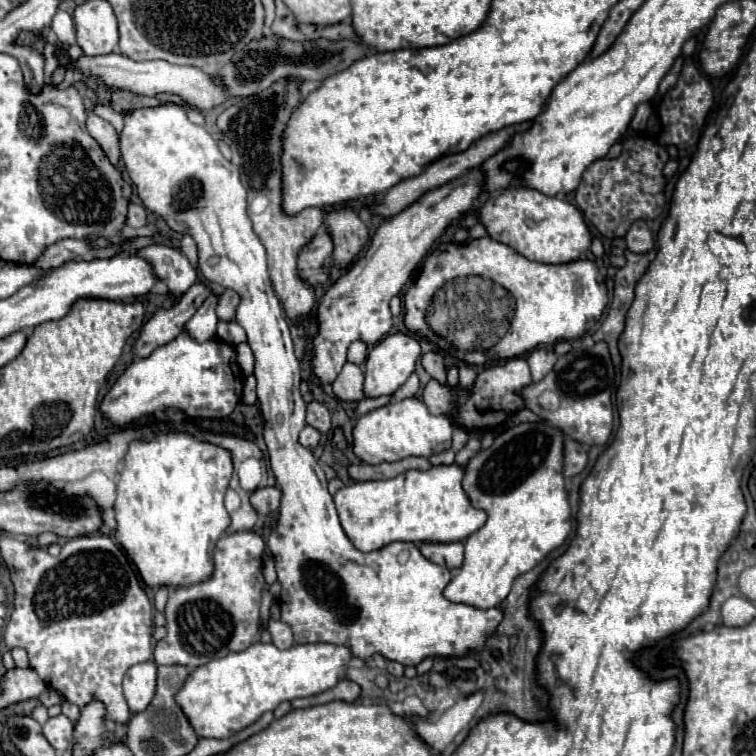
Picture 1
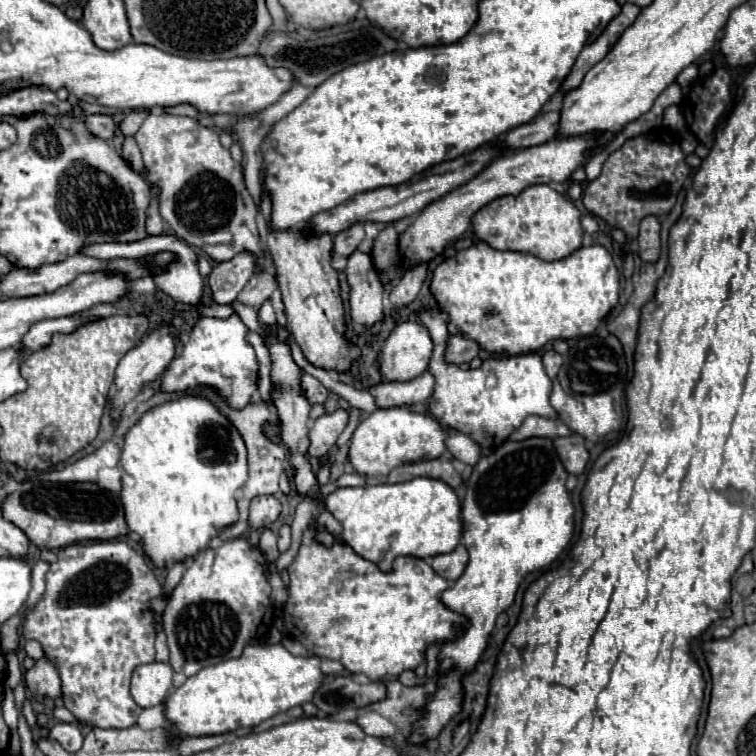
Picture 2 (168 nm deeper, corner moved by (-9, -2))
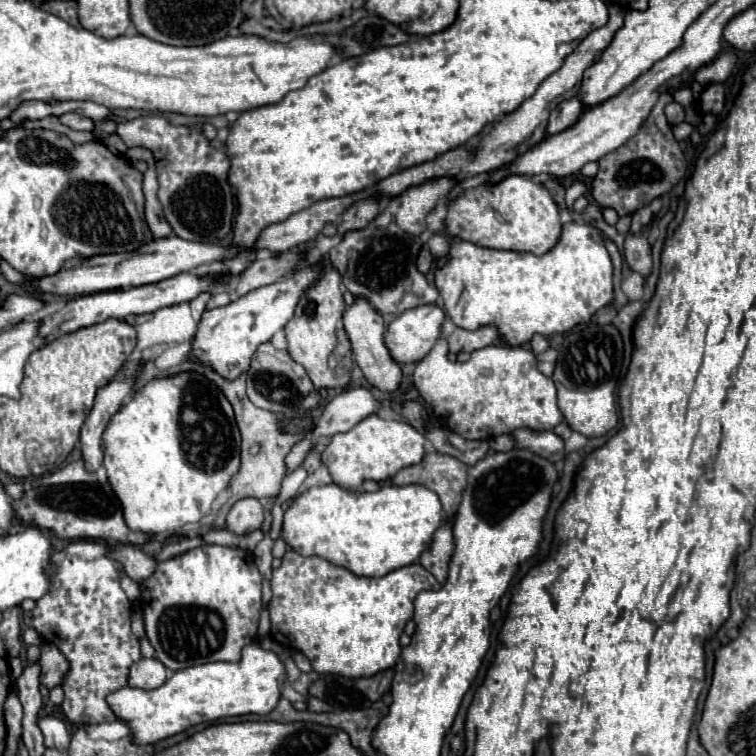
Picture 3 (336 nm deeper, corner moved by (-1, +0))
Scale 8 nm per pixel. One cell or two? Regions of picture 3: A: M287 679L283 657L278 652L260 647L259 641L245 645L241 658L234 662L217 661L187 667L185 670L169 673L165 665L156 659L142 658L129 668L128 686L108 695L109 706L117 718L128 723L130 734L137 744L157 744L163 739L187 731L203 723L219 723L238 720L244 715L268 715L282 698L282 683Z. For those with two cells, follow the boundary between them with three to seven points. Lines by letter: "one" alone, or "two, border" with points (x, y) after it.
A: two, border (169, 674), (156, 688), (144, 690), (127, 686)

